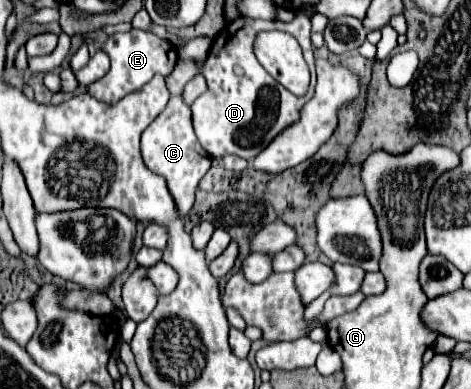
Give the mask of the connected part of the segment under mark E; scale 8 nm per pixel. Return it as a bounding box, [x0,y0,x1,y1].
[89,29,178,103]

